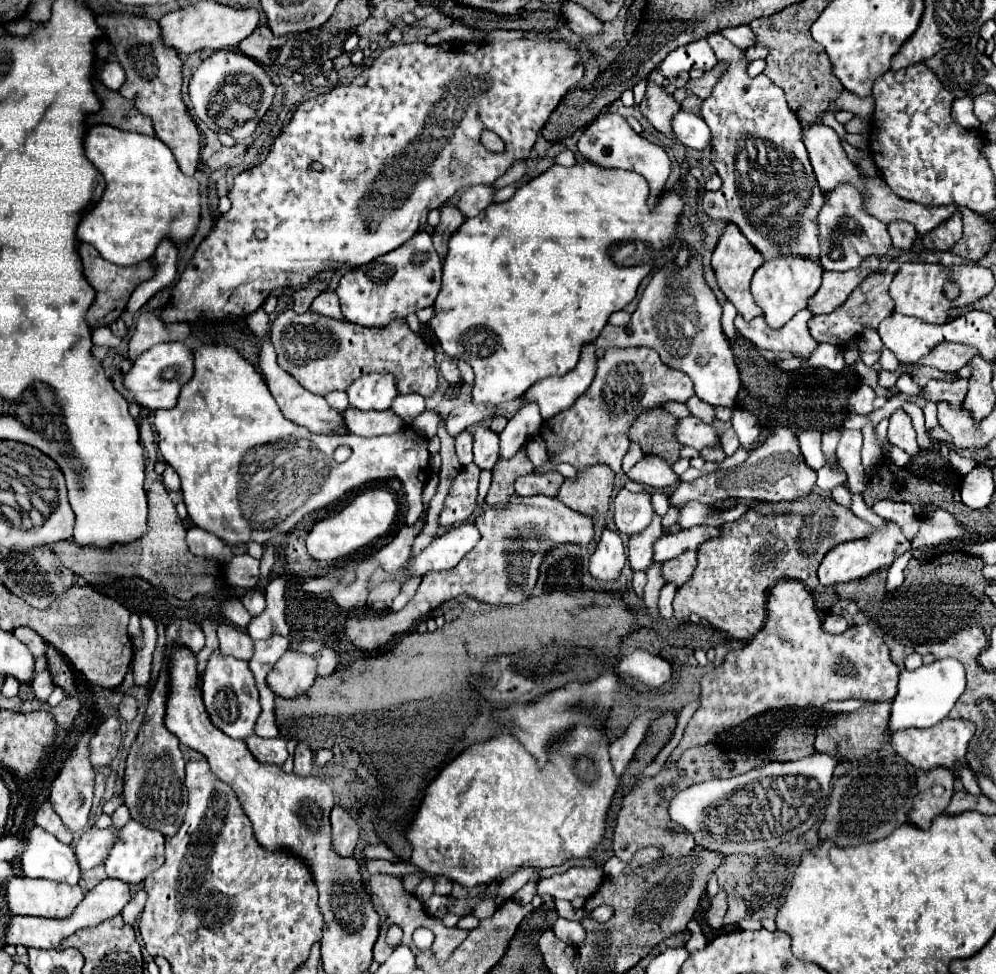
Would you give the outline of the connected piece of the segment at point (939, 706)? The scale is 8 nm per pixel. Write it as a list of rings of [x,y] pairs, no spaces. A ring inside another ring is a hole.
[[[938,659],[930,665],[922,665],[914,671],[902,669],[898,693],[892,703],[890,731],[908,729],[908,727],[932,727],[946,719],[954,709],[954,703],[964,693],[964,665],[958,659]]]

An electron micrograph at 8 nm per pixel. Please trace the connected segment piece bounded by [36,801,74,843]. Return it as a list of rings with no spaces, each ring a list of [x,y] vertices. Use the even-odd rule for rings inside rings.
[[[44,801],[42,807],[38,809],[36,813],[36,825],[42,827],[44,831],[52,833],[56,839],[60,839],[62,843],[72,843],[74,837],[72,837],[72,831],[68,831],[68,827],[58,819],[56,811],[52,809],[50,801]]]

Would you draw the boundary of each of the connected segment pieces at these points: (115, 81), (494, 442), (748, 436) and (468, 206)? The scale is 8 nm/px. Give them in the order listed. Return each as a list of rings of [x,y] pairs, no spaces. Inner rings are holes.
[[[104,63],[98,71],[96,71],[96,77],[108,87],[108,89],[120,89],[122,83],[126,81],[126,73],[122,69],[120,63]]]
[[[478,427],[474,431],[474,463],[480,469],[492,469],[498,461],[498,435],[492,429]]]
[[[736,409],[734,411],[734,417],[732,417],[732,427],[736,429],[742,447],[752,447],[752,443],[760,435],[760,425],[758,425],[756,417],[750,411]]]
[[[470,187],[462,193],[460,201],[458,201],[458,209],[462,211],[462,215],[468,219],[468,217],[476,217],[480,211],[484,211],[490,201],[492,201],[492,195],[494,195],[494,189],[492,187]]]

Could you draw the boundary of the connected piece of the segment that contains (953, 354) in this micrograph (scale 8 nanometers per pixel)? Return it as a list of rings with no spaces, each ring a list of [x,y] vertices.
[[[940,343],[934,351],[930,351],[916,365],[930,365],[940,371],[958,371],[968,365],[978,355],[976,347],[956,345],[956,343]]]

